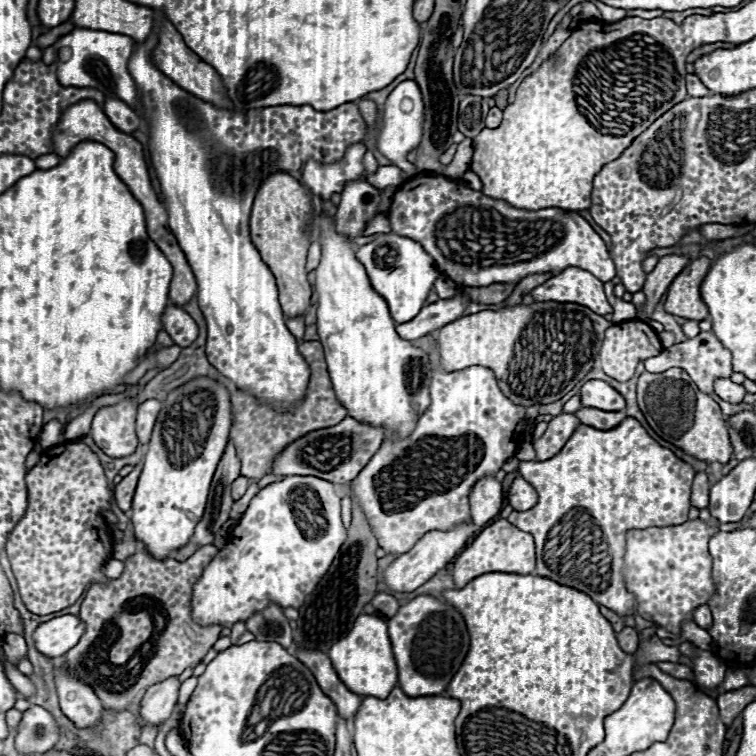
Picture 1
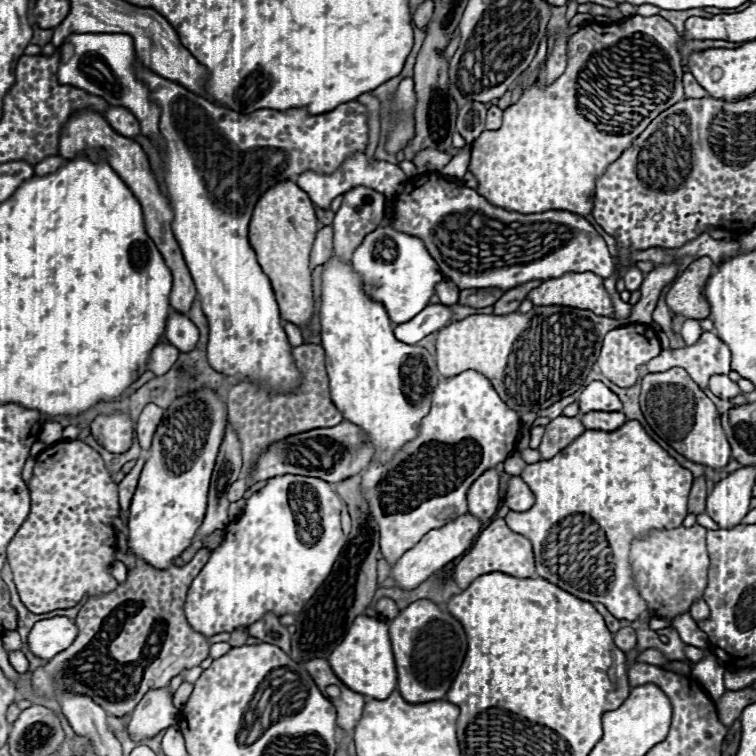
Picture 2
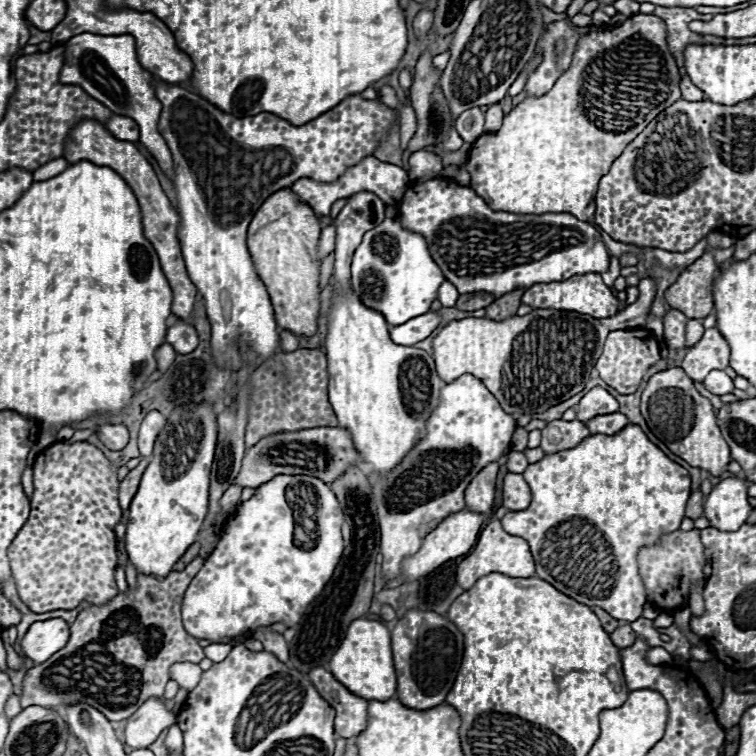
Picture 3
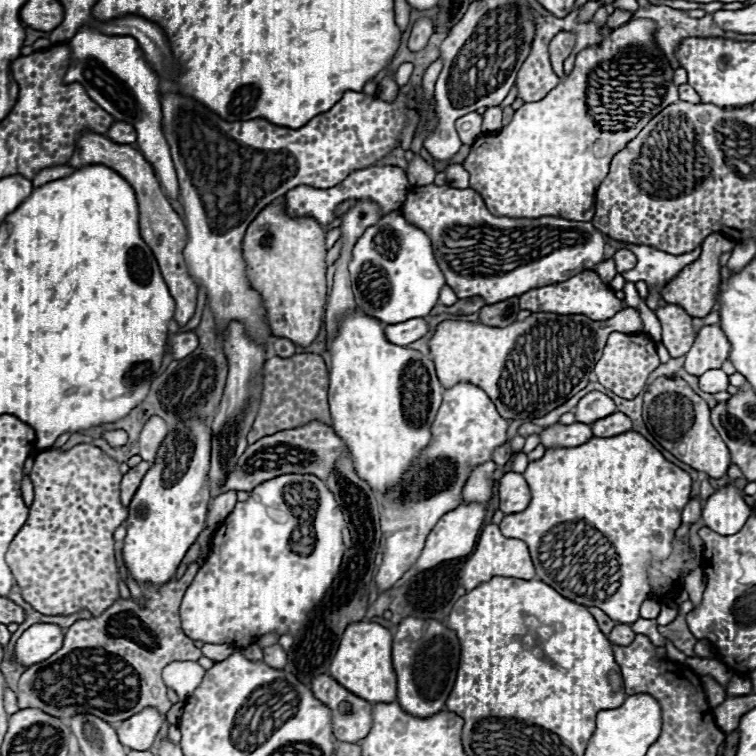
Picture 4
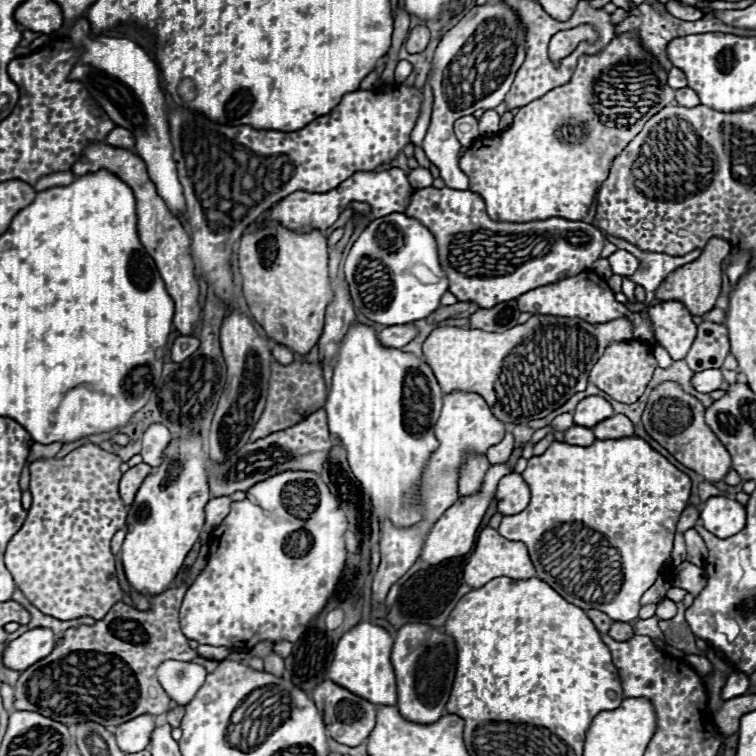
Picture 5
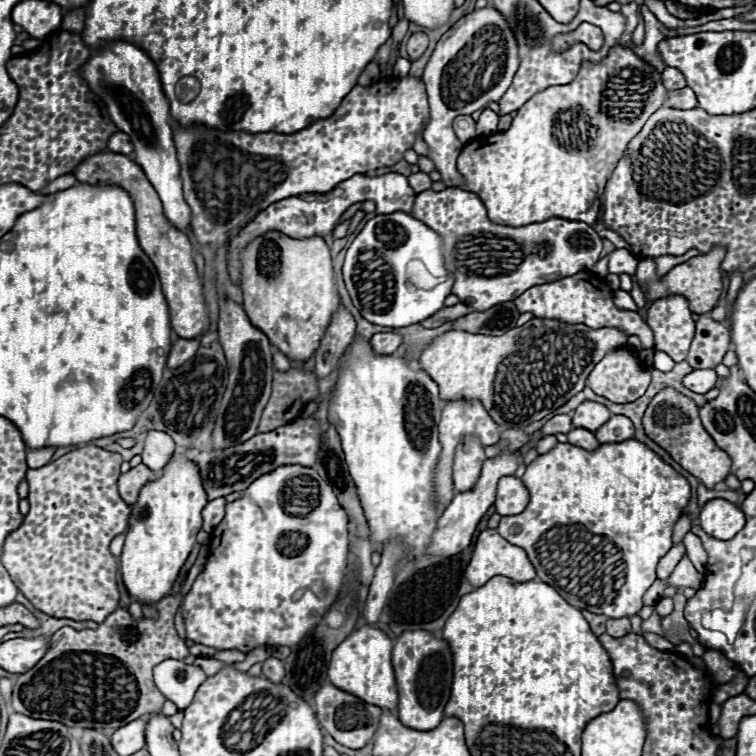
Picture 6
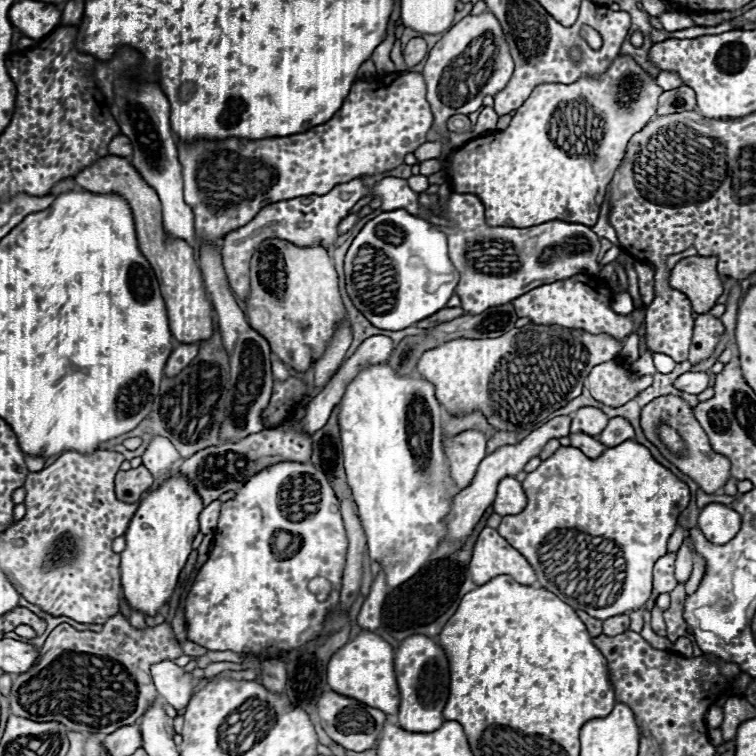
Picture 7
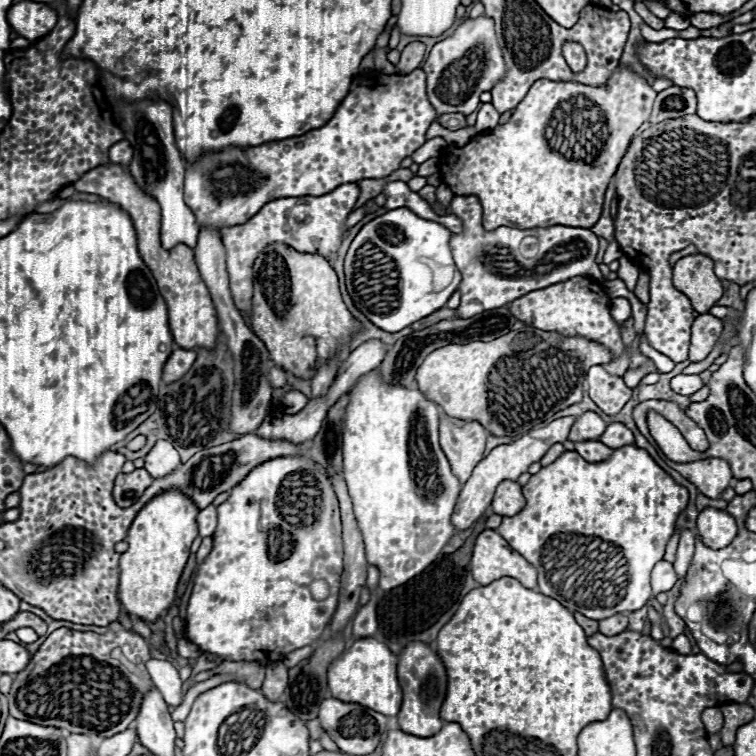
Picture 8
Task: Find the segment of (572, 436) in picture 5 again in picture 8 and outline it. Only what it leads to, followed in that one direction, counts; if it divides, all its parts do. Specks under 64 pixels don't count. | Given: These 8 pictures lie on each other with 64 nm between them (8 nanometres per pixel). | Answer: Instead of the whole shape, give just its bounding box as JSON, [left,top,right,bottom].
[574,440,612,462]

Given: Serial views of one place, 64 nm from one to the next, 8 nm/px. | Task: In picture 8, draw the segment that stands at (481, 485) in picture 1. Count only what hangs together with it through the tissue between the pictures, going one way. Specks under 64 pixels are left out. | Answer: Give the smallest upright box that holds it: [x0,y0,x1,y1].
[440,412,488,484]

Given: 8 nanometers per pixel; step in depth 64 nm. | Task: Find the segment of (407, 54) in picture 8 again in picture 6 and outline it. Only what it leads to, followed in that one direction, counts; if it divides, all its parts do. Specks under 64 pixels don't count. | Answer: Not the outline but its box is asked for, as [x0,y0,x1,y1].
[406,32,428,60]

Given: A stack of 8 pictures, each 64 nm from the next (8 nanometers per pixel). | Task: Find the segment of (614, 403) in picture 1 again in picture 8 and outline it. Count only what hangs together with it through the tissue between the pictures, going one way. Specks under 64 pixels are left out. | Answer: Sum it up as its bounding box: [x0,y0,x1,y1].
[568,412,606,442]

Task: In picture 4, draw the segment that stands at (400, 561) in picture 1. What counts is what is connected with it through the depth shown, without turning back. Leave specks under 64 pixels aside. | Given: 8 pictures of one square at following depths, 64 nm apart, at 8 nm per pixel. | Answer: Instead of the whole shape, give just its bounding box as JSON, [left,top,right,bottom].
[412,504,486,572]

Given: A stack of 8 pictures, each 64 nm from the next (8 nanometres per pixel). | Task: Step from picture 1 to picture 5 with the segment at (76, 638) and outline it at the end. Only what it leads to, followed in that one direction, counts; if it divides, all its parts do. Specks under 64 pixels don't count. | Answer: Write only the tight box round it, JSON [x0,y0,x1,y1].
[2,628,58,672]

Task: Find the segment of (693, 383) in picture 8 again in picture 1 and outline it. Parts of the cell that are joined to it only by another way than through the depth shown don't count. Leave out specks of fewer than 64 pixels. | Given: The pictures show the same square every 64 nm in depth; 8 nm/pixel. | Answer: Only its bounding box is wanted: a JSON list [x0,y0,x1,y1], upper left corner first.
[714,378,748,404]

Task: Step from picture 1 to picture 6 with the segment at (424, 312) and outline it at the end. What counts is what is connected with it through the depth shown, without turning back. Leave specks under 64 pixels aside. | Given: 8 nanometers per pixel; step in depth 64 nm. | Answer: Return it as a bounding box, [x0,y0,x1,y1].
[370,332,404,354]

